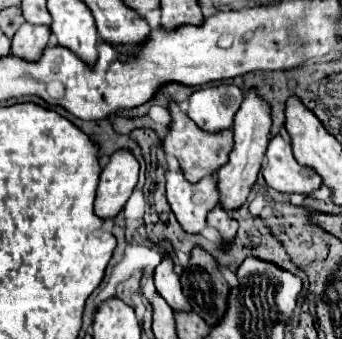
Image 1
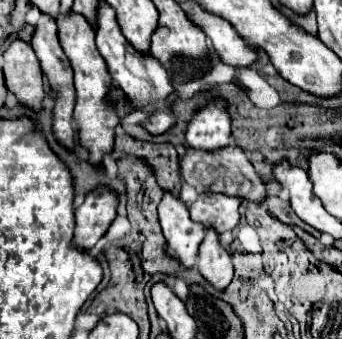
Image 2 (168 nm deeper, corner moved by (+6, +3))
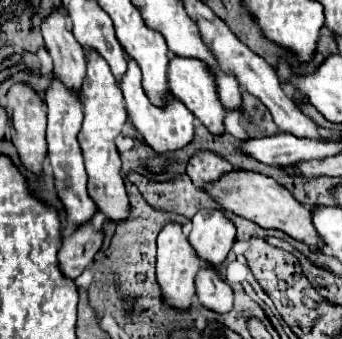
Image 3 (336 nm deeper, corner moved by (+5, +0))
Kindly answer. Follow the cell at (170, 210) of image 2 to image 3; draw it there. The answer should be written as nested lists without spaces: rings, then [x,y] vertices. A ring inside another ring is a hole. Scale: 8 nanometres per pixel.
[[[167,224],[157,238],[157,282],[161,286],[161,298],[169,308],[189,310],[193,306],[195,296],[195,274],[199,272],[201,260],[193,254],[193,248],[183,234],[179,224]]]

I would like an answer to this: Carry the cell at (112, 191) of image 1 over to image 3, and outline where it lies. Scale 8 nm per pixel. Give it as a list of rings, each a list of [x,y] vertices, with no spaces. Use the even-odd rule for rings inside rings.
[[[91,222],[79,226],[71,236],[63,238],[57,260],[61,274],[75,280],[95,258],[101,248],[103,234],[91,228]]]

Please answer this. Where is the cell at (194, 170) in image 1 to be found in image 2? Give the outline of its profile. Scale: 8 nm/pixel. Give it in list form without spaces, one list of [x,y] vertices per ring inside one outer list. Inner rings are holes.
[[[226,147],[226,149],[216,149],[216,151],[198,151],[198,149],[186,149],[186,155],[180,159],[180,175],[182,179],[196,187],[196,191],[214,191],[214,193],[224,193],[224,195],[236,195],[244,197],[250,201],[262,201],[264,195],[264,185],[260,177],[256,175],[252,163],[246,159],[244,151],[240,147]]]

